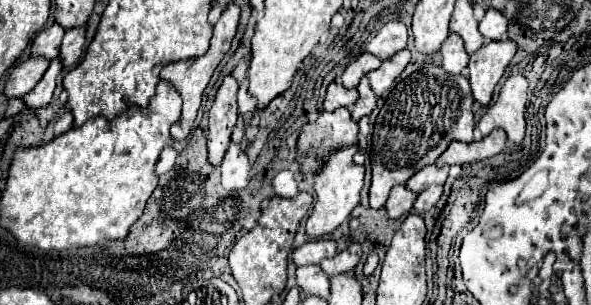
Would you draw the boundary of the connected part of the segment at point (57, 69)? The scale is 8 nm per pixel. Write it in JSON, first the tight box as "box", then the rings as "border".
{"box":[23,59,63,109],"border":[[[57,59],[51,61],[49,69],[45,71],[43,79],[37,83],[37,87],[23,97],[25,101],[25,107],[29,109],[37,109],[37,107],[45,107],[51,103],[51,97],[53,97],[53,89],[55,89],[55,81],[57,81],[57,75],[63,71],[63,67],[59,65]]]}

